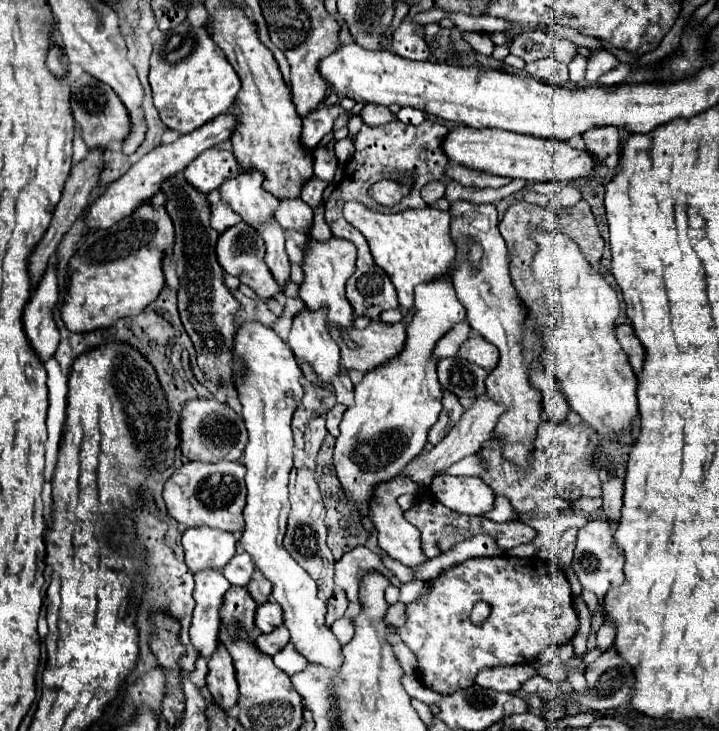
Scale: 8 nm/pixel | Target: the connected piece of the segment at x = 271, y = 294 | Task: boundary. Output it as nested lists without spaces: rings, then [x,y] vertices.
[[[245,221],[229,227],[227,231],[223,231],[219,235],[219,241],[215,245],[215,253],[219,257],[219,265],[225,273],[229,275],[235,275],[239,277],[241,283],[245,283],[247,287],[251,287],[261,299],[275,299],[277,293],[281,293],[277,281],[273,281],[271,277],[271,271],[267,269],[267,263],[265,263],[265,245],[263,245],[263,239],[261,235],[251,227],[247,225]]]

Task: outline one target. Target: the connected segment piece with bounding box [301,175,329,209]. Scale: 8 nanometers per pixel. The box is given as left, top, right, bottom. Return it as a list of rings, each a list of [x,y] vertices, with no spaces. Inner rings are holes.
[[[311,177],[309,181],[305,181],[303,183],[303,189],[301,189],[301,199],[311,207],[311,209],[315,209],[319,203],[321,203],[321,199],[323,199],[323,191],[325,191],[325,187],[327,187],[329,183],[325,183],[325,181],[319,181],[319,177]]]

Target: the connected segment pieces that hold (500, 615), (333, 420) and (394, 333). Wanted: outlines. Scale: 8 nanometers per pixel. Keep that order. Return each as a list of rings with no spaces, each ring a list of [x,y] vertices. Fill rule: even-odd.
[[[477,557],[449,567],[439,577],[427,581],[427,593],[407,605],[405,625],[397,631],[407,647],[417,655],[421,681],[433,691],[453,693],[455,689],[471,687],[477,673],[483,669],[533,663],[547,647],[569,643],[577,633],[577,627],[579,619],[573,609],[573,593],[563,569],[557,563],[541,557]],[[489,577],[511,577],[511,593],[509,583],[489,581]],[[477,601],[491,605],[489,619],[479,627],[467,619]]]
[[[335,405],[329,413],[327,413],[327,431],[333,435],[333,437],[339,437],[339,423],[343,419],[343,413],[345,413],[345,405]]]
[[[411,313],[395,325],[387,325],[383,321],[371,321],[365,329],[355,329],[355,327],[347,329],[347,335],[351,337],[351,341],[355,341],[355,345],[359,345],[359,349],[347,349],[347,345],[343,345],[339,337],[335,337],[335,329],[329,329],[331,337],[341,349],[343,369],[367,373],[387,363],[395,355],[399,355],[405,343],[405,327],[409,319]]]

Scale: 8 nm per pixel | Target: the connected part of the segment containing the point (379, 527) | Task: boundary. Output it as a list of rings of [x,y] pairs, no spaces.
[[[393,477],[391,481],[383,481],[383,485],[377,485],[375,495],[369,501],[369,509],[367,509],[367,517],[373,521],[373,527],[377,531],[377,539],[379,539],[379,547],[391,555],[393,559],[401,561],[407,567],[415,567],[419,563],[423,563],[427,557],[421,551],[421,541],[419,541],[419,529],[415,529],[405,517],[403,511],[397,505],[397,497],[405,495],[405,493],[417,493],[417,485],[407,481],[405,477]]]

